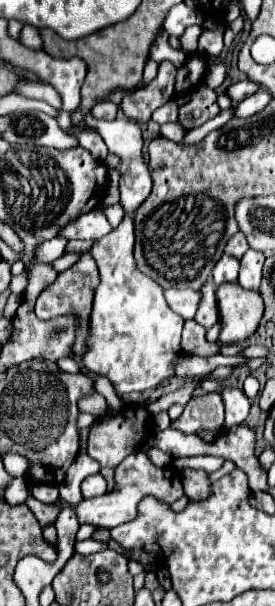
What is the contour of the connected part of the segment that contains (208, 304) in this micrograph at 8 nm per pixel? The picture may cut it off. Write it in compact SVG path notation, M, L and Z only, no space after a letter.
M207 280L203 286L201 286L201 300L199 300L199 308L197 308L197 314L195 314L195 320L209 328L213 326L217 320L219 320L219 312L217 312L217 300L215 300L215 284L211 280Z

